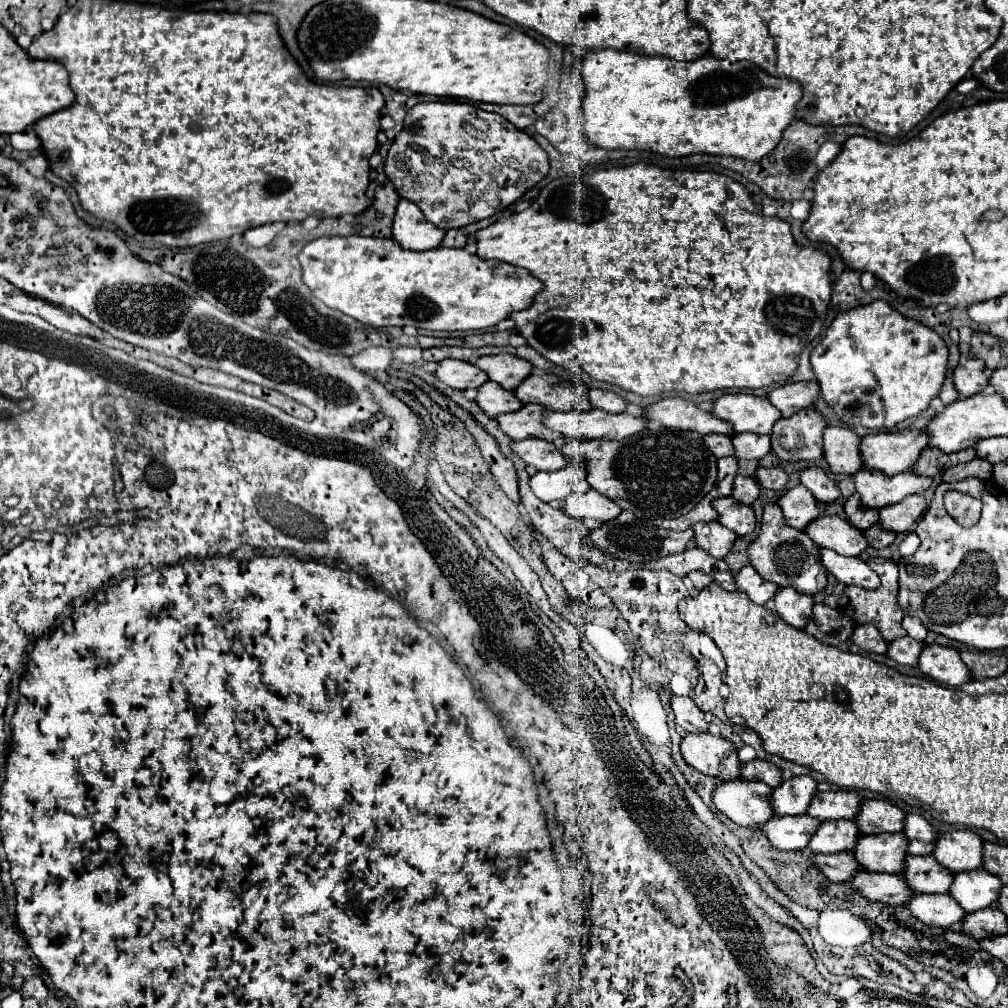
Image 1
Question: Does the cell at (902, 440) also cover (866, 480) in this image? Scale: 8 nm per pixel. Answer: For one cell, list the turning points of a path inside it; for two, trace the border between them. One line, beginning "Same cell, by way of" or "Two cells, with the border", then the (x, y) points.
Two cells, with the border (863, 468), (869, 471), (876, 471), (887, 477), (911, 470)

